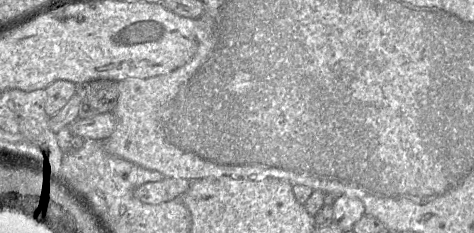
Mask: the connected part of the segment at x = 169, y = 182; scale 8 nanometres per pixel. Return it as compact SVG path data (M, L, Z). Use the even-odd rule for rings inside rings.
M165 177L158 182L145 183L134 191L134 196L147 204L159 204L171 201L183 195L190 186L190 181L182 178Z

